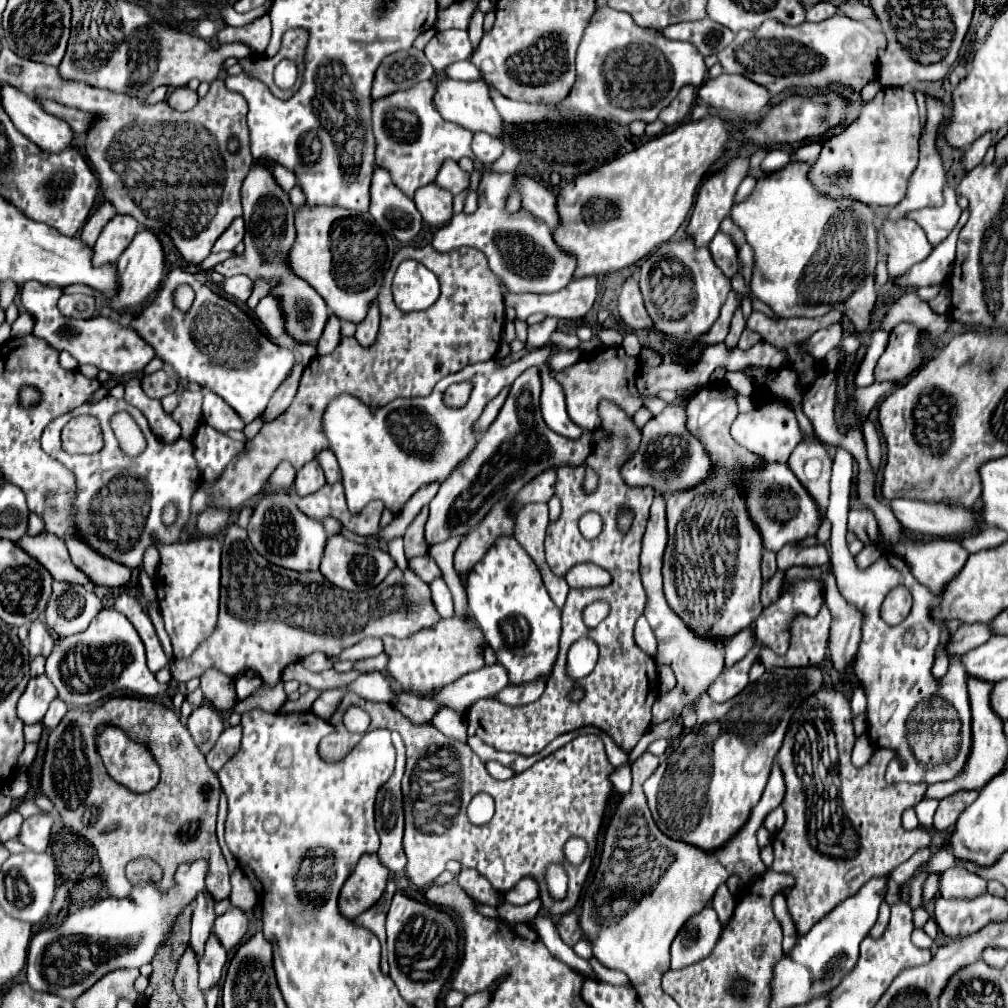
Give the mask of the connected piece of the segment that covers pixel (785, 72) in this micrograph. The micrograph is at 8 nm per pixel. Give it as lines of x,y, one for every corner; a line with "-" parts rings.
834,14
824,22
802,22
800,26
786,26
778,20
766,20
756,36
748,30
738,34
734,42
718,54
724,72
744,74
766,86
772,94
788,88
830,90
842,88
860,92
878,72
878,52
886,48
884,32
874,32
866,24

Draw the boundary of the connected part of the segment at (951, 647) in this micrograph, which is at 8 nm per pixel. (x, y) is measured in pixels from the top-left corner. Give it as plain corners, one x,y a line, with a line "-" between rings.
974,622
974,624
962,624
954,626
952,640
948,644
948,654
966,654
968,650
988,642
992,636
990,622

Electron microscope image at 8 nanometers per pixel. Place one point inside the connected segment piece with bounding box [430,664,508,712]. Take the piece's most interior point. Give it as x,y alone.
488,681

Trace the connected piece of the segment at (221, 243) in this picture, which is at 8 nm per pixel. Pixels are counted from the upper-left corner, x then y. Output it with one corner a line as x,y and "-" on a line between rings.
236,218
230,228
216,240
212,252
232,252
244,238
244,220

